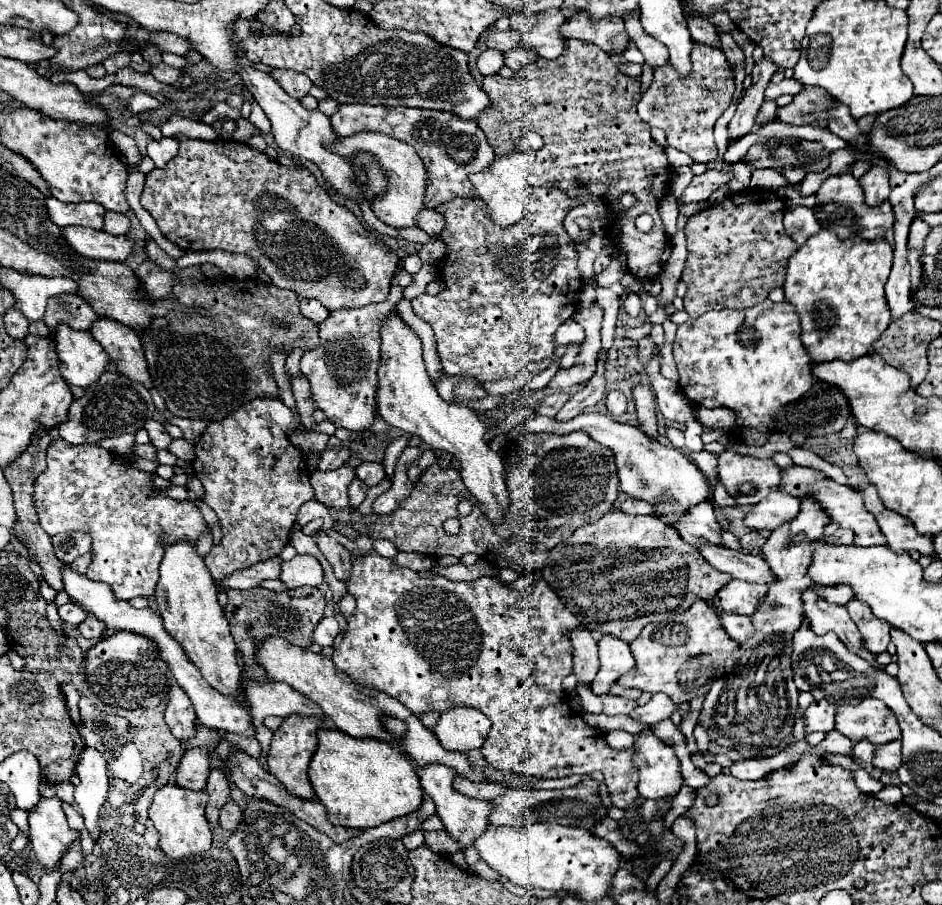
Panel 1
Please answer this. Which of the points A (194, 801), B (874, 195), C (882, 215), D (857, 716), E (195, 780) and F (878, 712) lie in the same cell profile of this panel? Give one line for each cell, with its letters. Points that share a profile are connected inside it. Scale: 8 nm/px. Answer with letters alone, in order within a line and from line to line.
A
B
C
D F
E

